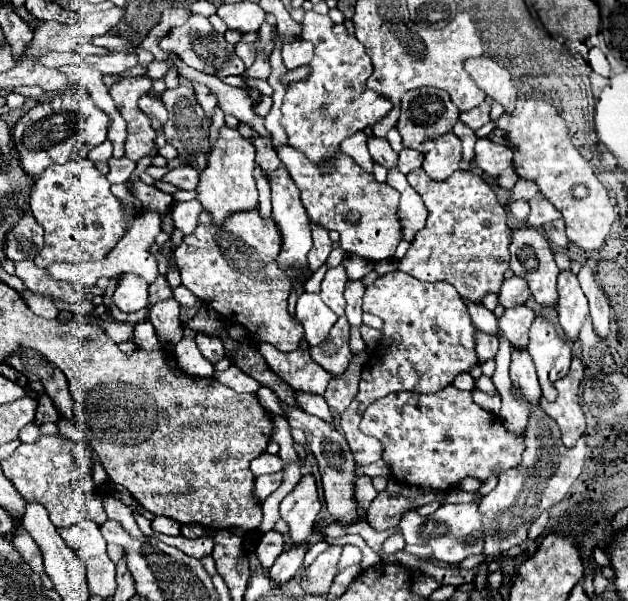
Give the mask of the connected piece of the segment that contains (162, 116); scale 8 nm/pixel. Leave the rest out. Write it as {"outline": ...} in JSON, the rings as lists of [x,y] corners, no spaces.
{"outline":[[[141,95],[139,97],[139,109],[143,113],[153,113],[159,119],[161,125],[167,121],[167,109],[165,109],[165,105],[161,101],[157,101],[157,99],[151,99],[149,95]]]}

